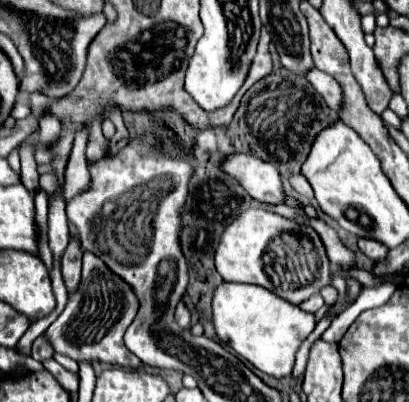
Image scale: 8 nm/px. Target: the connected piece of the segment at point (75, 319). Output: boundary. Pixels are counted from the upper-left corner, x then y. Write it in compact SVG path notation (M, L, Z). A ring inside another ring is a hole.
M86 252L82 256L82 282L74 294L68 296L68 304L64 312L58 316L58 320L46 330L48 340L52 342L56 352L62 352L76 362L80 360L98 360L128 368L138 368L142 362L136 358L128 348L124 346L124 330L130 326L132 318L136 316L136 298L132 294L132 288L112 274L100 258L96 258L92 252Z

